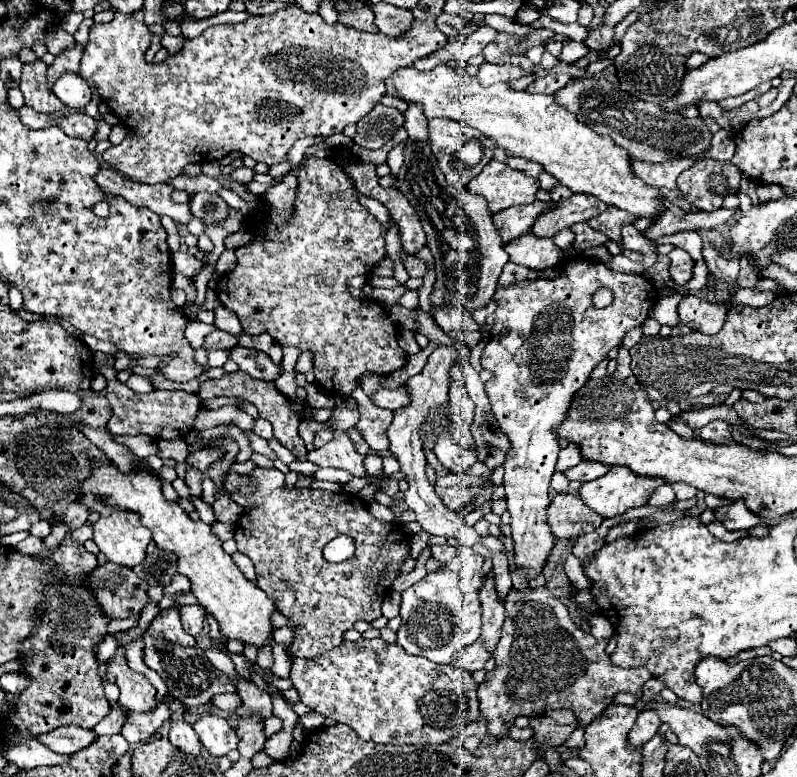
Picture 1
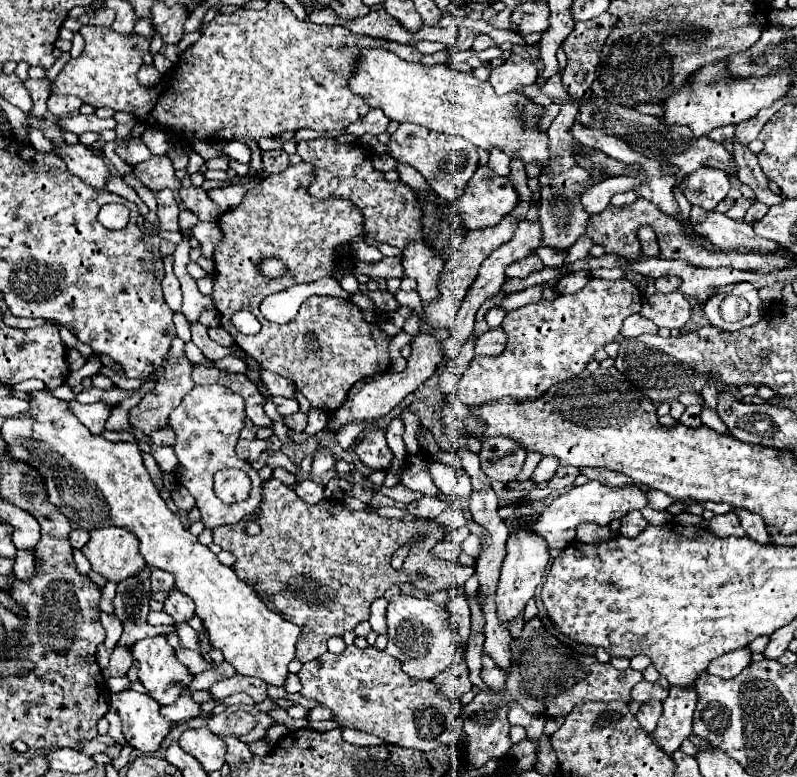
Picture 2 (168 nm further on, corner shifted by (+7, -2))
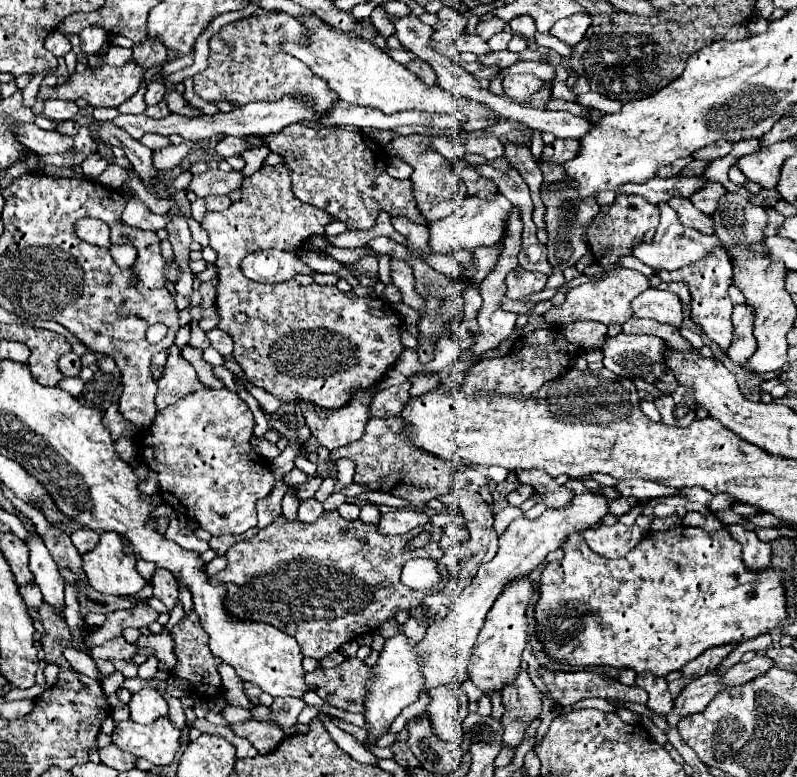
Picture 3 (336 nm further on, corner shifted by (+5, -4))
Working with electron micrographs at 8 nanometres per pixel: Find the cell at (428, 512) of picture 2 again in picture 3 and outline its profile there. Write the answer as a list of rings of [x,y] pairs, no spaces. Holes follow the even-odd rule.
[[[397,508],[393,512],[381,514],[381,520],[377,524],[377,532],[381,532],[381,534],[405,534],[417,526],[425,526],[427,522],[429,522],[429,518],[421,510]]]

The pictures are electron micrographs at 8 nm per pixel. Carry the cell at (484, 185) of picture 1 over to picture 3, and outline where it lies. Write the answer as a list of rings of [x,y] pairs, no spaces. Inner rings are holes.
[[[497,194],[495,200],[479,200],[479,198],[467,196],[463,206],[457,208],[453,214],[429,224],[429,248],[437,254],[449,254],[457,250],[473,252],[475,248],[495,246],[501,238],[503,220],[511,212],[511,208],[513,208],[511,202],[503,194]]]

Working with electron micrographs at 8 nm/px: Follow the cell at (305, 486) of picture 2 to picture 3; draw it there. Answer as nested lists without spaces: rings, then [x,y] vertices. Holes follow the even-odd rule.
[[[315,498],[301,502],[298,509],[297,519],[303,524],[311,524],[315,522],[324,512],[321,502],[317,502]]]

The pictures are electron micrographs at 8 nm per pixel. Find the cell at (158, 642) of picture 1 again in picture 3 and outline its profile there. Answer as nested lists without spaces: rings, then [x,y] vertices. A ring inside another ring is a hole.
[[[143,688],[135,692],[129,702],[129,718],[139,724],[153,724],[155,720],[167,716],[167,702],[153,688]]]

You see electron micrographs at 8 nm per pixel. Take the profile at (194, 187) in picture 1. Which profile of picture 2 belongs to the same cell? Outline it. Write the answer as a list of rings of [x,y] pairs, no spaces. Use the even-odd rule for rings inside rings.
[[[189,186],[189,188],[181,188],[179,190],[181,202],[199,216],[201,222],[217,222],[217,218],[223,214],[223,210],[219,206],[215,206],[209,198],[207,192],[199,186]]]

